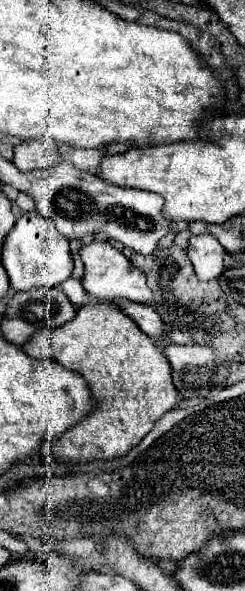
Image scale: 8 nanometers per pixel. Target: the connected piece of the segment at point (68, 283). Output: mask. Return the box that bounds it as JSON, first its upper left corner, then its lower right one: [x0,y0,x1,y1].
[62,279,84,307]

